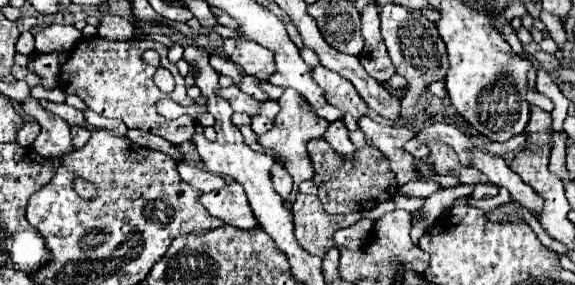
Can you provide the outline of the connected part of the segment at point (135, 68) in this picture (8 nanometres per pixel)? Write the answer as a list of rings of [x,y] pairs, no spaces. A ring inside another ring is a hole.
[[[83,37],[77,47],[69,53],[69,59],[61,65],[59,73],[59,89],[65,93],[75,93],[79,99],[85,101],[85,105],[109,119],[121,119],[127,127],[131,129],[141,129],[149,131],[153,135],[159,135],[175,145],[183,141],[191,141],[195,135],[195,119],[191,115],[181,115],[177,119],[165,119],[163,115],[157,113],[155,103],[165,97],[173,97],[173,101],[181,101],[181,105],[193,105],[195,101],[187,95],[187,85],[185,77],[179,73],[177,65],[167,59],[167,47],[155,41],[107,41],[103,37]],[[147,49],[155,49],[161,57],[161,67],[169,69],[171,75],[175,77],[175,91],[173,93],[163,93],[155,83],[153,83],[153,73],[155,67],[147,65],[141,61],[141,53]]]

